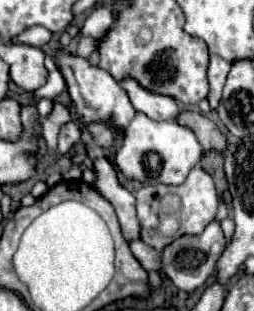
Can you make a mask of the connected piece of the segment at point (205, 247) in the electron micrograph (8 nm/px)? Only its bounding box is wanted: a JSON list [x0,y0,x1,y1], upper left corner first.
[163,221,225,291]

